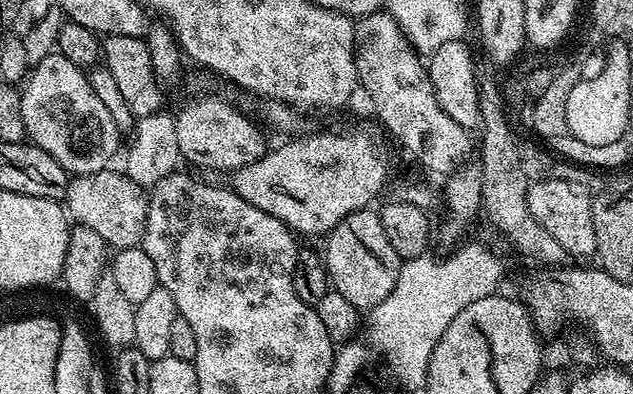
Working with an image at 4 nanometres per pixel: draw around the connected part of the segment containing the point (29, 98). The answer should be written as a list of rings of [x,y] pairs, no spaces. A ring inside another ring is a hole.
[[[61,53],[48,54],[42,62],[30,69],[21,90],[21,107],[25,132],[32,145],[43,148],[43,152],[52,156],[70,176],[110,169],[112,162],[109,161],[116,156],[117,149],[118,154],[122,149],[123,131],[115,124],[107,104],[103,104],[103,100],[99,100],[99,96],[95,94],[95,88],[91,88],[88,73]]]

